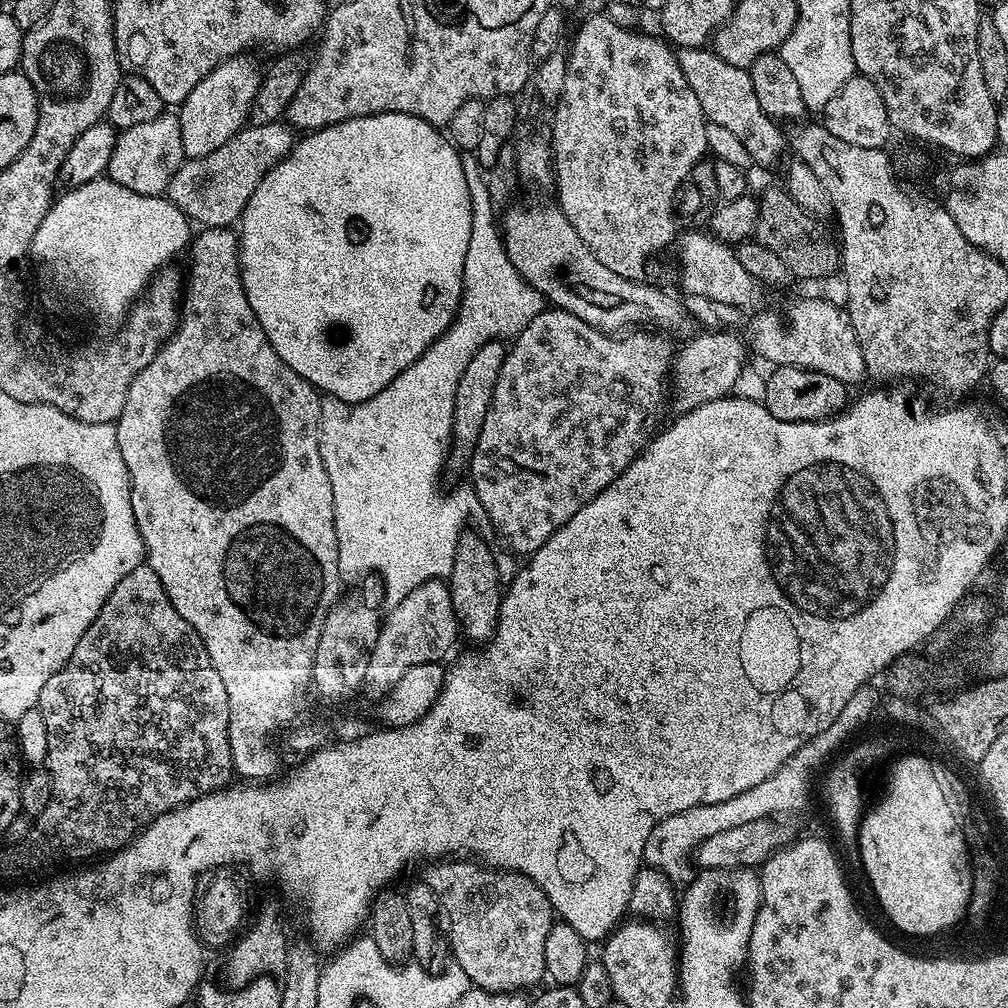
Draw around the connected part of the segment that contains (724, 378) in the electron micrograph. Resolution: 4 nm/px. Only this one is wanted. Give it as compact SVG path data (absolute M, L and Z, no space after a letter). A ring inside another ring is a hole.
M704 332L693 335L687 341L684 349L677 351L674 356L674 380L676 376L676 409L677 413L689 412L706 402L721 400L731 393L734 382L746 371L744 364L750 357L750 348L743 335L735 336L732 332Z

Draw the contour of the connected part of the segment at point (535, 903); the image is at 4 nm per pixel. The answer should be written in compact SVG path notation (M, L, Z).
M452 858L447 862L432 862L422 876L423 883L438 894L442 906L450 914L451 959L466 970L469 985L488 992L518 992L529 990L545 979L546 934L554 922L552 903L540 887L520 872L490 868L472 858Z

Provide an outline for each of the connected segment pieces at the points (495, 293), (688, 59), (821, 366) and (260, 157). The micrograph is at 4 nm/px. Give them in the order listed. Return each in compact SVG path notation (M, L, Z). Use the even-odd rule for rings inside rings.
M460 152L460 161L462 162L462 170L466 174L466 190L470 194L470 202L472 203L472 221L470 222L470 243L466 246L466 262L462 266L460 309L456 311L454 322L413 364L406 366L406 370L402 370L402 374L398 374L398 378L394 378L394 382L390 382L390 386L386 386L386 390L382 390L374 398L357 404L347 404L333 396L324 396L320 401L320 453L322 454L322 462L326 466L326 474L330 478L330 490L334 490L334 526L336 527L338 566L340 567L341 577L345 581L356 580L359 576L366 575L367 572L380 572L385 584L383 584L382 588L383 599L392 606L402 602L402 598L406 598L412 590L422 586L422 582L437 578L447 578L452 573L452 567L456 561L458 538L466 530L467 524L464 523L468 519L472 519L474 523L483 525L486 520L484 507L480 505L480 499L476 497L476 492L471 486L454 489L452 496L443 496L440 493L440 471L443 470L444 464L446 468L446 461L449 459L452 447L454 394L458 394L458 382L462 379L462 373L466 371L470 358L474 358L474 354L478 354L478 350L486 342L500 340L505 338L504 336L508 336L507 338L516 337L519 332L526 330L526 326L538 313L545 311L546 308L544 296L534 286L527 284L518 274L518 270L514 270L514 266L506 254L504 238L501 229L498 227L498 216L490 202L490 190L486 190L485 168L478 162L475 152Z
M711 47L682 48L676 52L678 66L682 66L682 74L686 74L686 82L690 82L690 90L698 97L698 106L702 106L704 119L709 124L726 126L731 130L746 151L750 153L753 165L772 164L776 156L786 152L786 136L780 133L781 125L771 120L758 103L754 95L754 82L750 82L747 68L730 66L730 62L722 62L718 54Z
M796 300L785 308L768 308L753 318L746 336L751 351L769 360L769 365L789 364L818 374L830 374L830 378L838 378L838 382L849 386L865 379L862 346L858 346L847 311L828 300Z
M277 122L266 126L249 123L236 131L230 142L218 146L218 150L185 159L170 178L167 199L178 206L189 221L197 225L200 223L204 228L235 225L244 212L246 202L250 202L250 194L258 190L258 182L262 182L268 171L288 156L293 143L294 132L287 123Z

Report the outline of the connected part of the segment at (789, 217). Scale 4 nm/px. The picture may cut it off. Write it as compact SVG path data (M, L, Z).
M783 187L768 188L759 193L760 213L758 226L754 233L755 243L774 250L782 262L791 270L793 277L804 280L820 280L823 276L832 276L841 271L840 248L835 235L828 233L828 224L811 216L794 198L790 198Z

